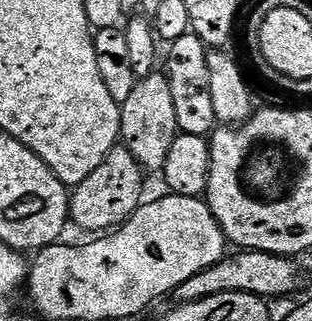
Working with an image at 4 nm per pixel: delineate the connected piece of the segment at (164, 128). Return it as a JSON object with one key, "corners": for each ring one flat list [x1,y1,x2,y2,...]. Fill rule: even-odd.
{"corners":[[154,72,138,79,129,100,122,102,119,111,121,145,129,152,133,152,133,160,137,160,137,164,141,164,144,171,162,172,165,160,169,157,169,148,173,148,173,140,180,134,177,111,173,108,173,91,169,88,166,73]]}

